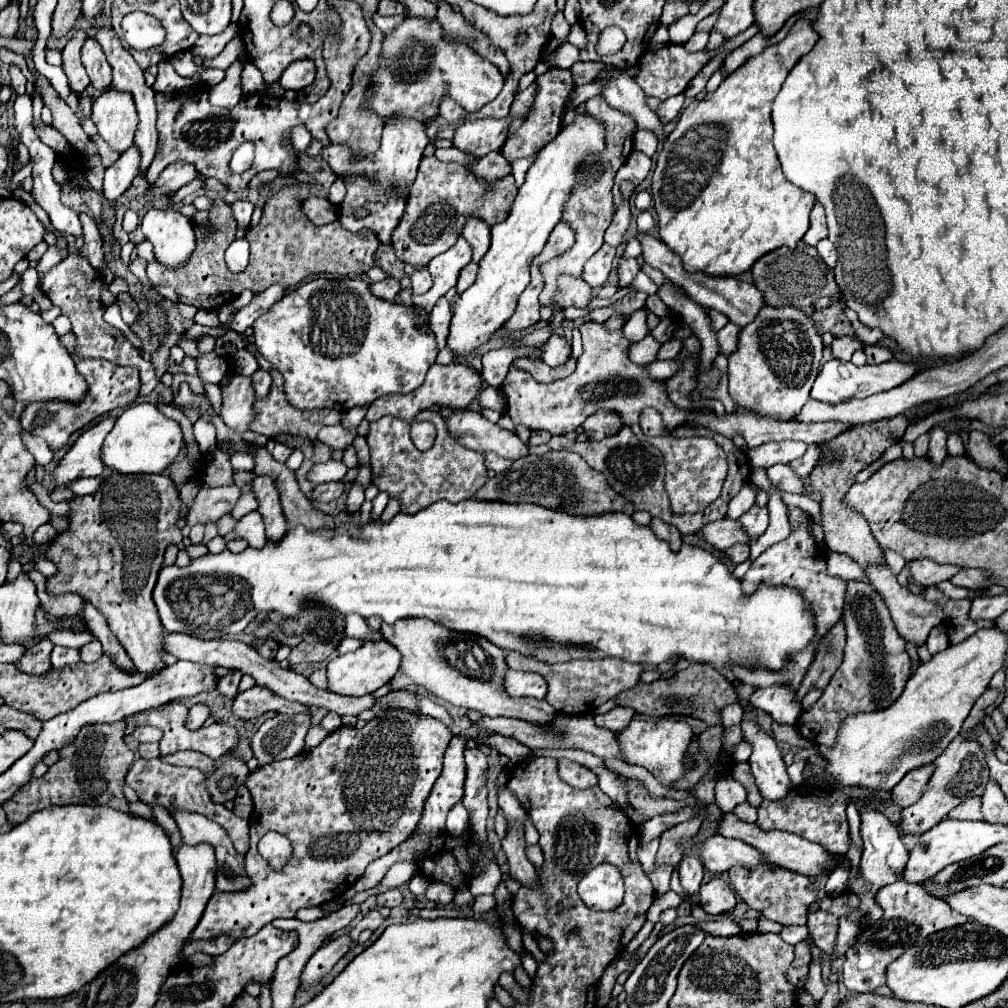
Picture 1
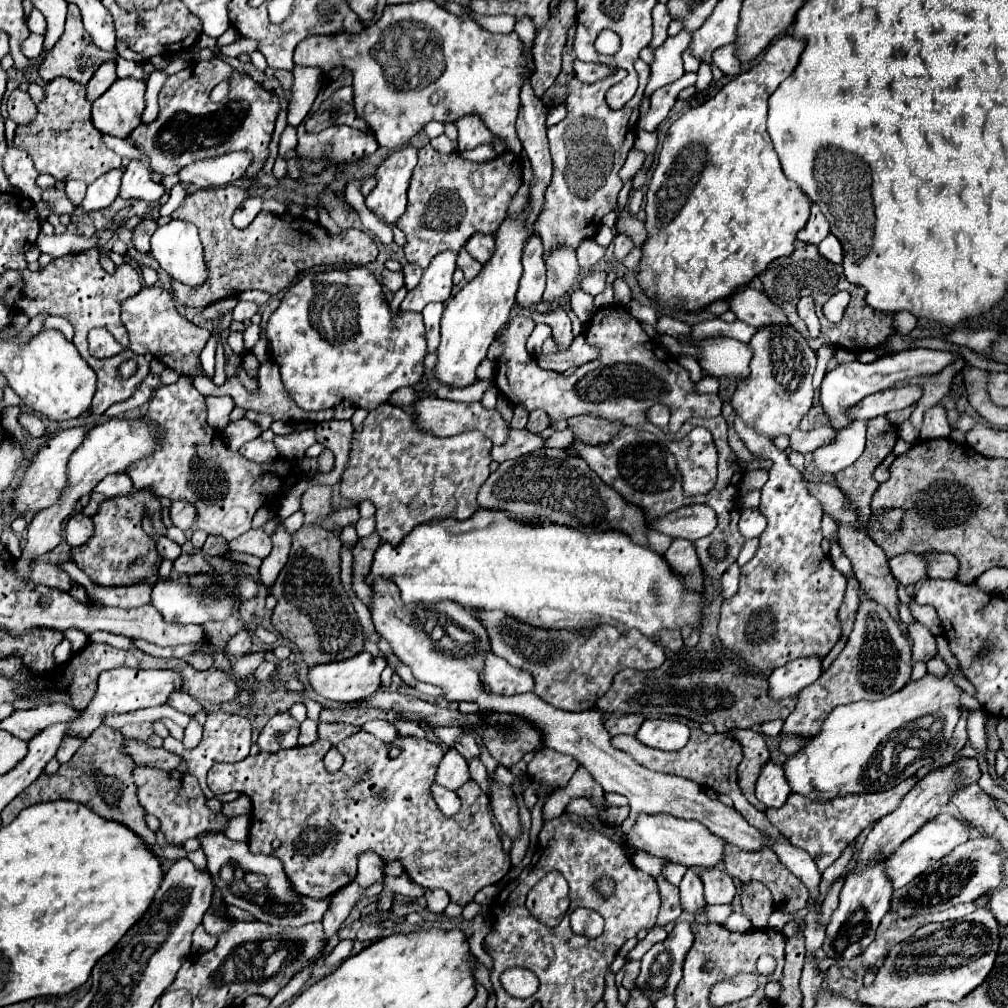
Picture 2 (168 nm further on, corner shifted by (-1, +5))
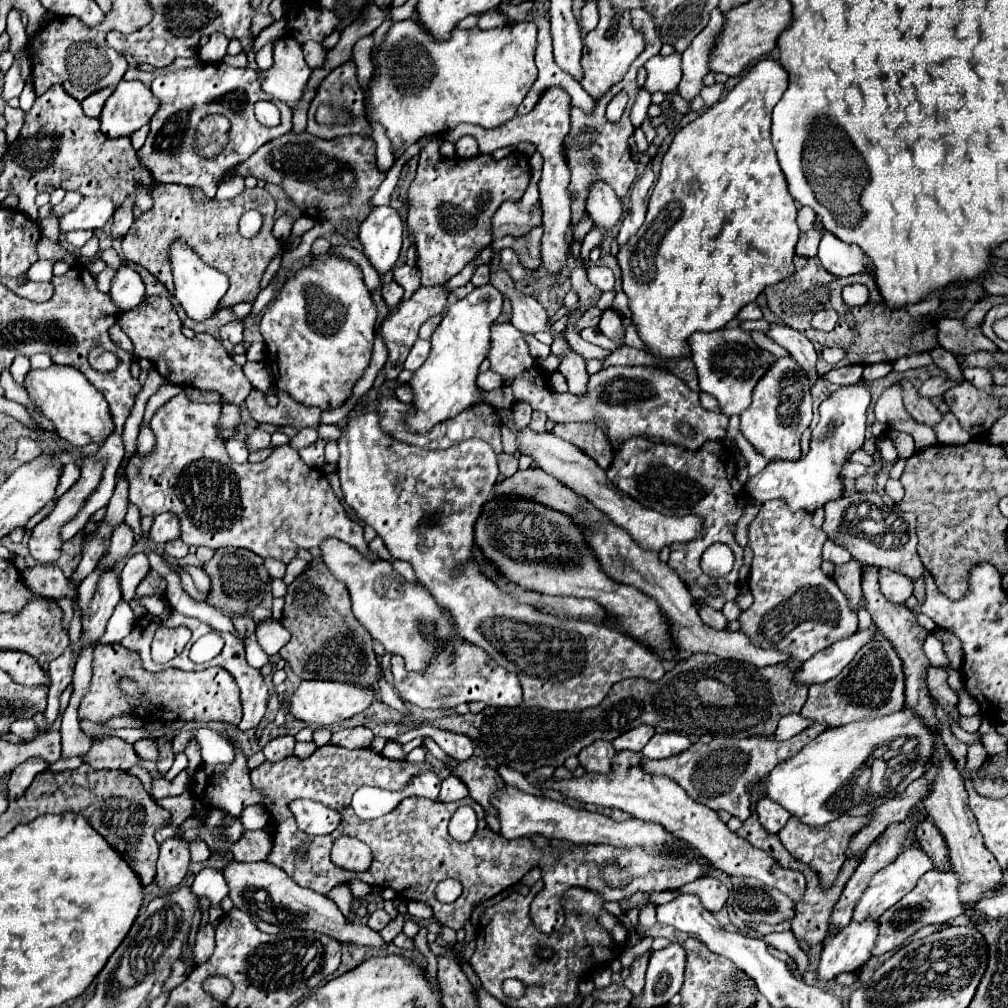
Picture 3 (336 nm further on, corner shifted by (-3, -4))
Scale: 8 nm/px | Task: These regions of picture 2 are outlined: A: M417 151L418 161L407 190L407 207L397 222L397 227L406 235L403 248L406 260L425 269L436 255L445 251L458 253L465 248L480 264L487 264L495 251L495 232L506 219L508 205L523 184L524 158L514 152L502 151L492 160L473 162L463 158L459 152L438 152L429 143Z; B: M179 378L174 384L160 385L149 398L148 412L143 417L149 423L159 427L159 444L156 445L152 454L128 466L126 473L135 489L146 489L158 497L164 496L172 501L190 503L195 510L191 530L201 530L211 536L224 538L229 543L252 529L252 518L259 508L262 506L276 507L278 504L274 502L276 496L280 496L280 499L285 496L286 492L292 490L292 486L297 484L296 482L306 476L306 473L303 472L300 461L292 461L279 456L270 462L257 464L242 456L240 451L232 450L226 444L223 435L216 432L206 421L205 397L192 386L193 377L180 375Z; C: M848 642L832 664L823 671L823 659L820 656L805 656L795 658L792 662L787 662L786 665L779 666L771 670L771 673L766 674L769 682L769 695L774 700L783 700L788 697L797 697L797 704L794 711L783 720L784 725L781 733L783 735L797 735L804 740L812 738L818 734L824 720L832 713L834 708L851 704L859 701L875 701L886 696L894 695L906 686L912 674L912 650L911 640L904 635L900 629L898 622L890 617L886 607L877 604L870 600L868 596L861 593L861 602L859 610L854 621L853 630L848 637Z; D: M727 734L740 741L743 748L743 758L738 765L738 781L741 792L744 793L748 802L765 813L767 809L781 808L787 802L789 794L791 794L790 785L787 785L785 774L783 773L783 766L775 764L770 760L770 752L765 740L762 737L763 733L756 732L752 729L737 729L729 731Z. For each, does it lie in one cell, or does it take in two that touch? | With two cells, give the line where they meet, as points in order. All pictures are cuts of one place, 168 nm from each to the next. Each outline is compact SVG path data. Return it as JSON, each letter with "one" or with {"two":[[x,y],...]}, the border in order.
{"A":{"two":[[494,235],[476,232],[464,247]]},"B":"one","C":{"two":[[823,671],[812,683],[806,685],[797,696]]},"D":{"two":[[770,761],[761,768],[754,784],[754,795],[766,809]]}}

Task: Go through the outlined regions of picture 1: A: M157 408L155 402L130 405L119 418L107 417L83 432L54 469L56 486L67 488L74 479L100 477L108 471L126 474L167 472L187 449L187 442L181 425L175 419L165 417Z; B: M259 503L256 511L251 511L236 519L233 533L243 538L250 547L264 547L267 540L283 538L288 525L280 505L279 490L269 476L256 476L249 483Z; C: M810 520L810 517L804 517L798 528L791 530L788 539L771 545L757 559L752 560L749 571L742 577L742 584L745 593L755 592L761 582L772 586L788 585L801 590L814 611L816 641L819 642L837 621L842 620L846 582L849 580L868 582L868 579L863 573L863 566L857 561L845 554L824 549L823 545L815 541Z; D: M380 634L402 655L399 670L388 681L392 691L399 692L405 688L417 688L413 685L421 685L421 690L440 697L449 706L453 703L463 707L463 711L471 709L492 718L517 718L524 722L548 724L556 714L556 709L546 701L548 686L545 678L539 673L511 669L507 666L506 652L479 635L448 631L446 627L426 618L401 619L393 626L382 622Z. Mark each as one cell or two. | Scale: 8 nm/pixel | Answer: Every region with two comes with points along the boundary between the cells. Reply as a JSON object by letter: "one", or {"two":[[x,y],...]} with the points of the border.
{"A":{"two":[[117,417],[103,441],[100,453],[105,466],[109,470]]},"B":{"two":[[256,511],[261,516],[265,535],[268,539]]},"C":{"two":[[825,549],[823,556],[825,558],[826,571],[830,575],[838,576],[846,581]]},"D":{"two":[[510,668],[504,675],[504,689],[511,696],[531,696],[545,700]]}}

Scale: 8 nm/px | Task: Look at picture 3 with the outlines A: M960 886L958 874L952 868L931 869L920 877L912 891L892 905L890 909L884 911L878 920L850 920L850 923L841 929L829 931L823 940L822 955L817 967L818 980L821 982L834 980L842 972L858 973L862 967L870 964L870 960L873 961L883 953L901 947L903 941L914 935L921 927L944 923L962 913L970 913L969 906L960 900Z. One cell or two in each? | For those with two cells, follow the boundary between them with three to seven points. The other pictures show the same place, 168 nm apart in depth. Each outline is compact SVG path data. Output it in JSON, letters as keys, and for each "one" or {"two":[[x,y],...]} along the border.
{"A":{"two":[[877,920],[877,934],[871,951],[871,955],[874,958]]}}

